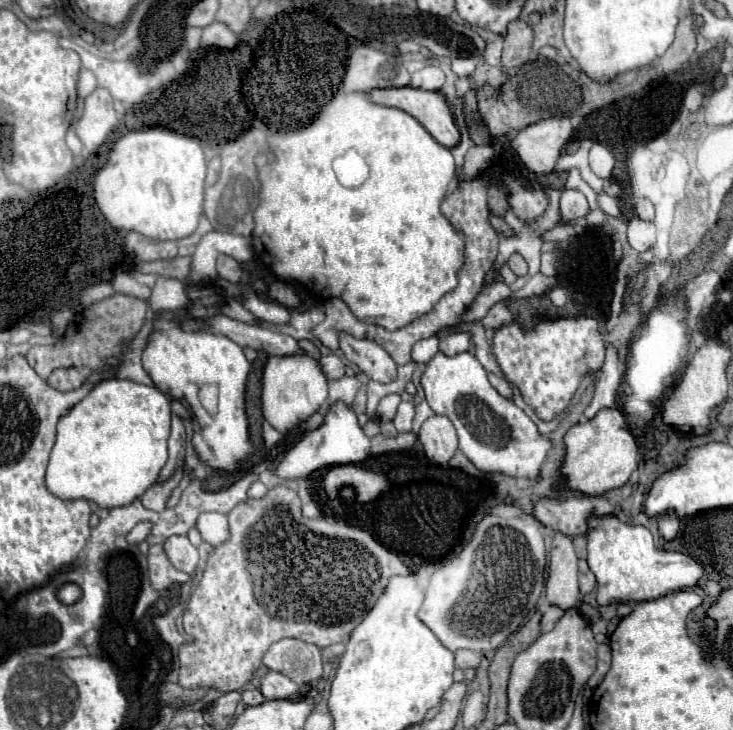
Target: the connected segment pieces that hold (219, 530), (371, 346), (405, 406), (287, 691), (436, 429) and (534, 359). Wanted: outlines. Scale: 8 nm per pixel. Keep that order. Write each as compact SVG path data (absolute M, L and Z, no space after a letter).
M205 512L197 520L197 528L205 542L211 546L221 546L229 538L229 524L227 516L221 512Z
M343 334L339 346L349 362L365 372L375 382L391 382L397 378L397 364L391 356L373 340L359 340Z
M401 402L399 408L397 408L397 414L393 418L393 424L395 424L397 432L409 432L411 424L413 424L413 416L415 416L413 402Z
M269 670L259 684L261 694L265 696L265 700L277 700L277 698L297 698L301 694L301 686L297 686L295 682L291 682L287 676L283 676L281 672L273 672Z
M431 416L423 422L417 436L425 448L425 456L441 466L457 452L457 434L447 416Z
M595 318L543 320L529 332L511 322L495 330L491 348L505 378L521 390L525 402L543 420L561 414L571 402L581 378L589 372L597 372L605 358L603 336L597 330Z

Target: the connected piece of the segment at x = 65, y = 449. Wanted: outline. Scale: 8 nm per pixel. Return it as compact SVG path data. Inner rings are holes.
M103 380L81 402L77 402L57 424L57 442L47 466L47 488L63 500L85 498L101 508L127 506L151 488L167 462L167 440L171 426L171 402L157 386L131 380Z

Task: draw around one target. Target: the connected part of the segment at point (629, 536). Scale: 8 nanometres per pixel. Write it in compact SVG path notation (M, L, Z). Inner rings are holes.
M591 516L587 520L587 564L599 584L599 594L597 594L599 606L655 600L669 592L675 592L681 588L691 588L703 576L703 568L693 558L689 558L681 552L657 550L652 540L652 534L647 528L644 526L634 527L627 522L621 522L617 516Z

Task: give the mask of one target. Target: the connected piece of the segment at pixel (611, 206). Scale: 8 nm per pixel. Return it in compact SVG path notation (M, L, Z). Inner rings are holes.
M607 194L597 196L597 198L599 198L599 208L601 208L607 216L613 216L613 218L621 218L621 216L623 216L617 198L611 198L611 196L607 196Z

